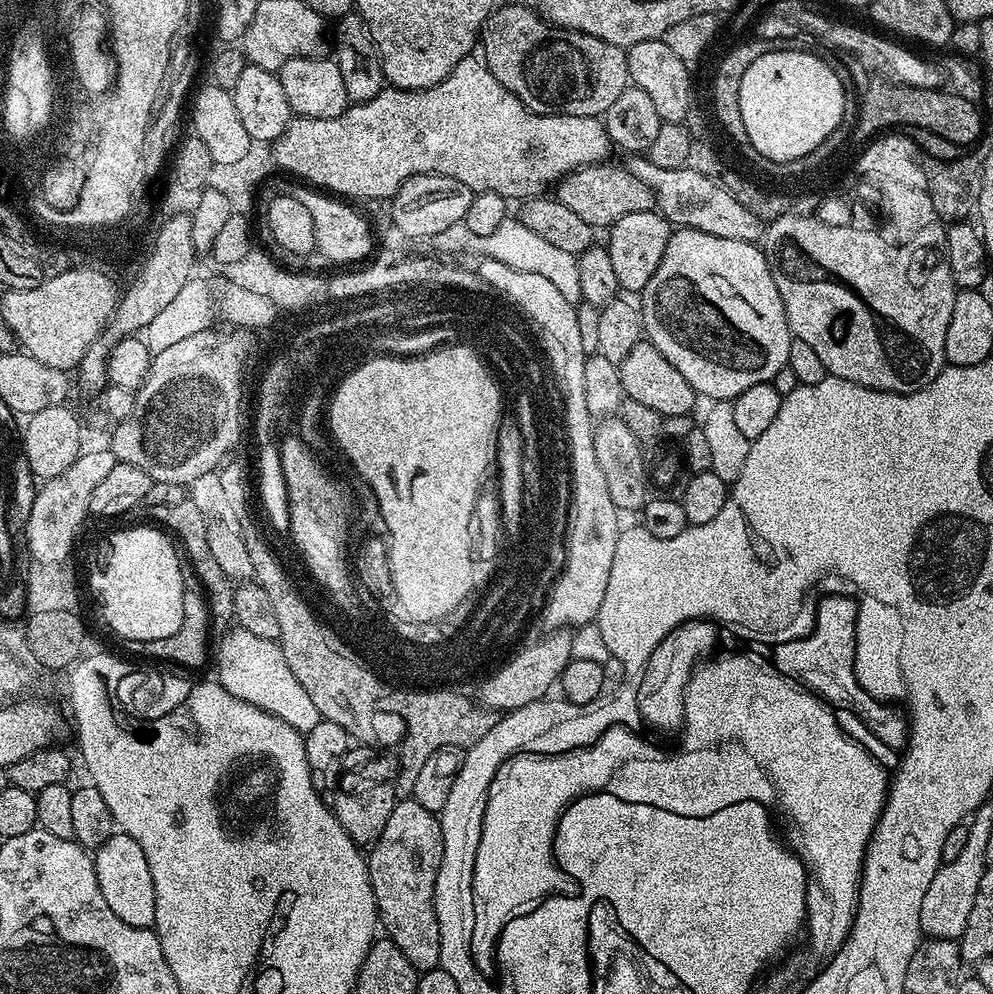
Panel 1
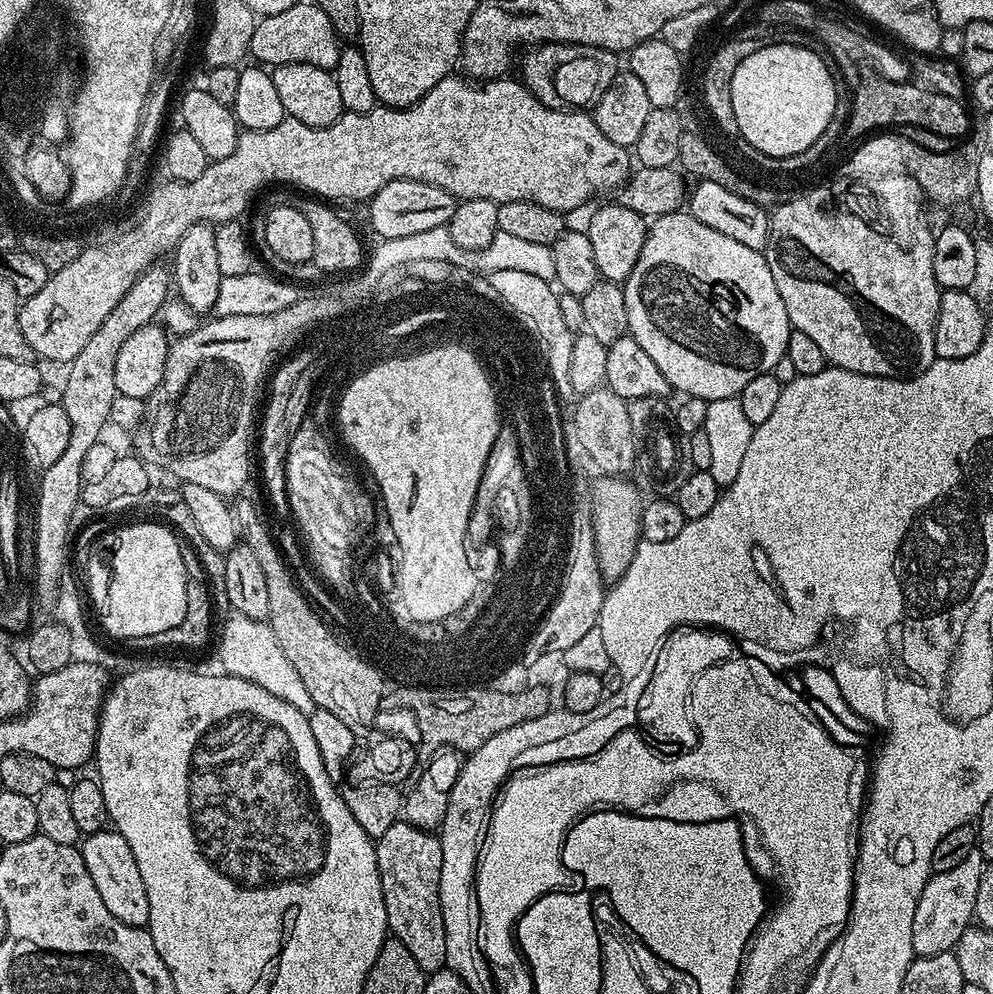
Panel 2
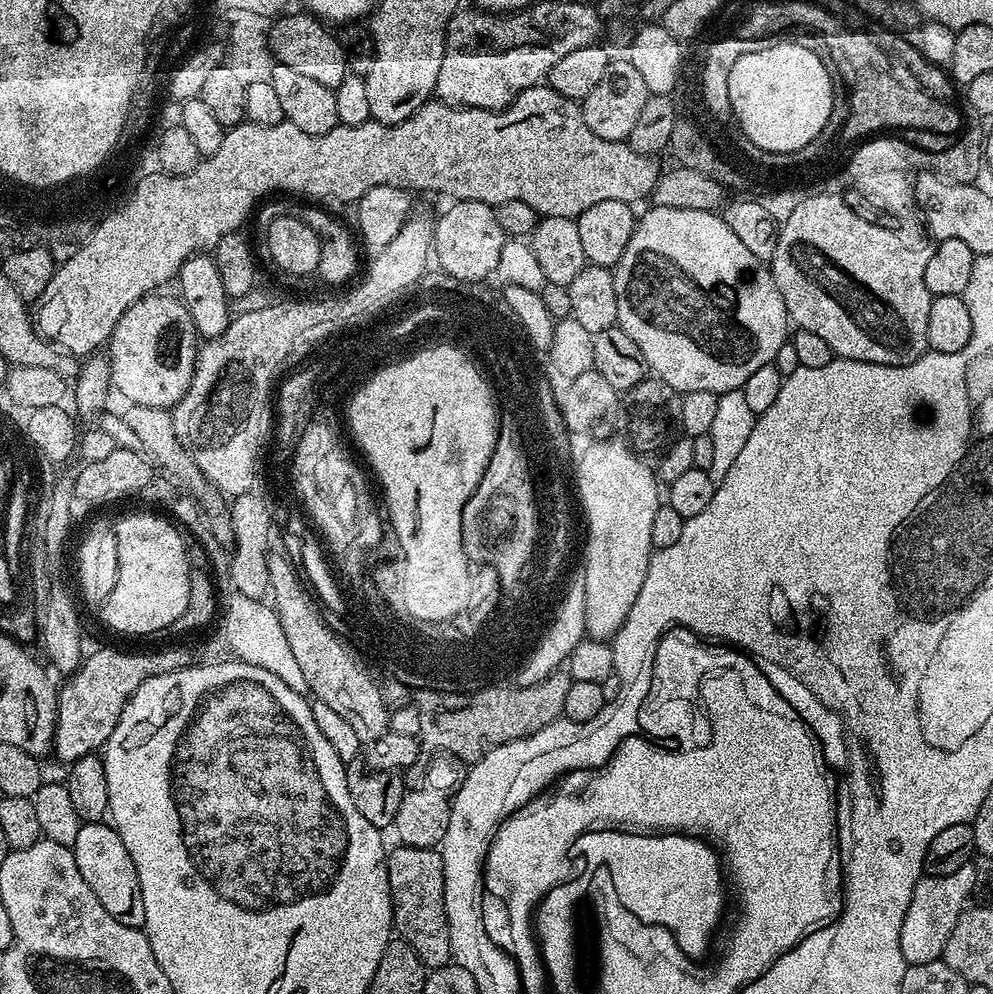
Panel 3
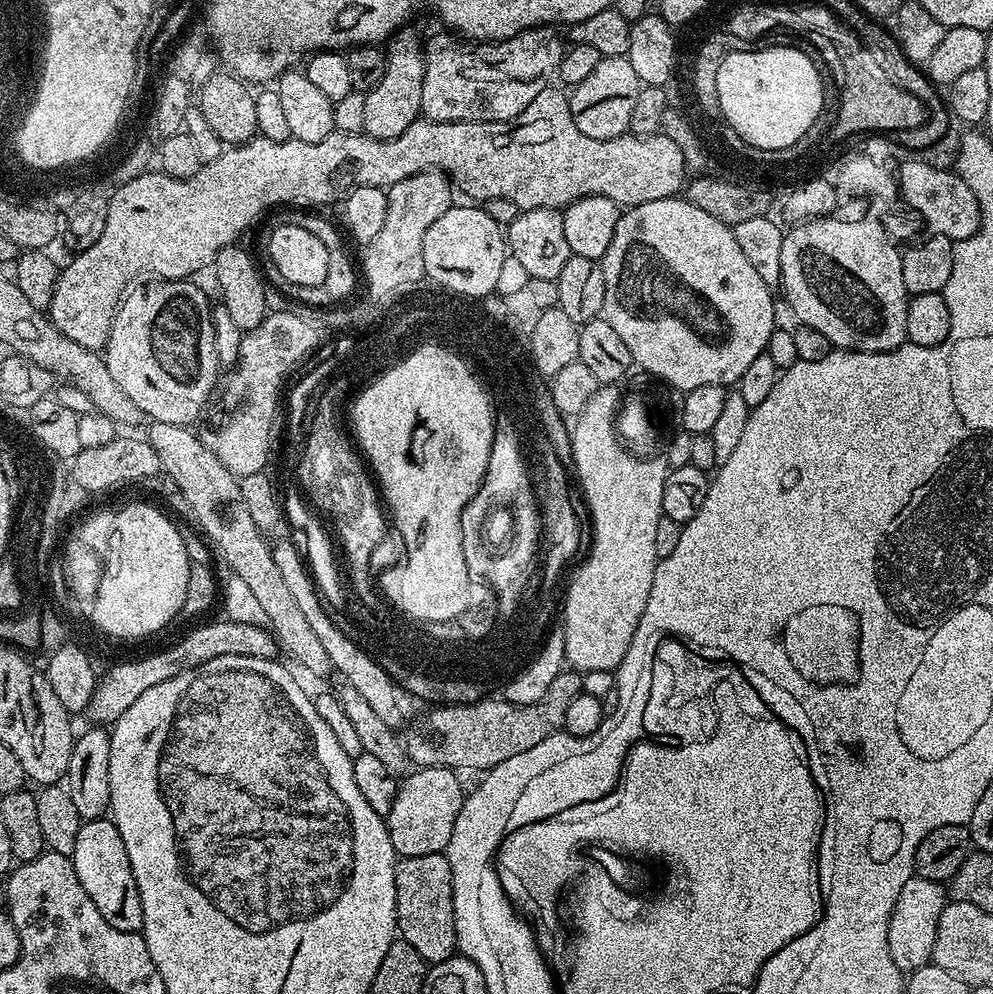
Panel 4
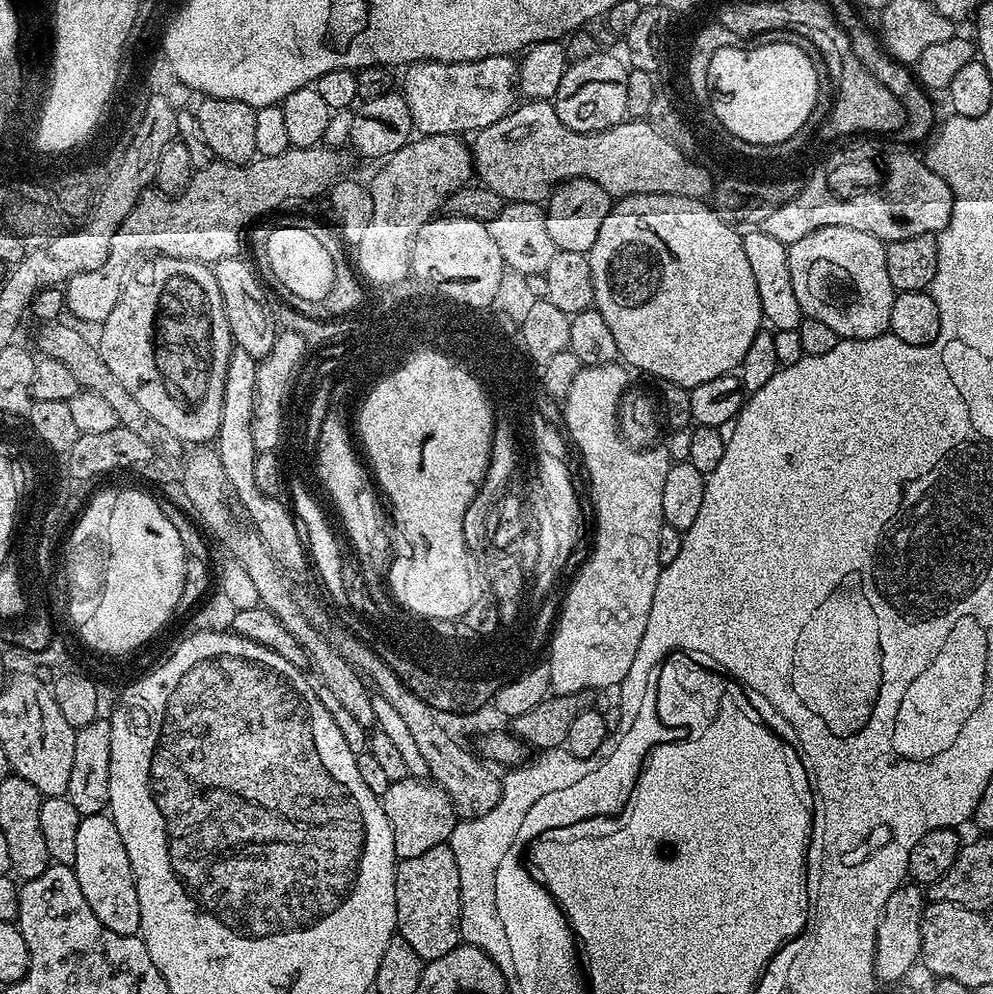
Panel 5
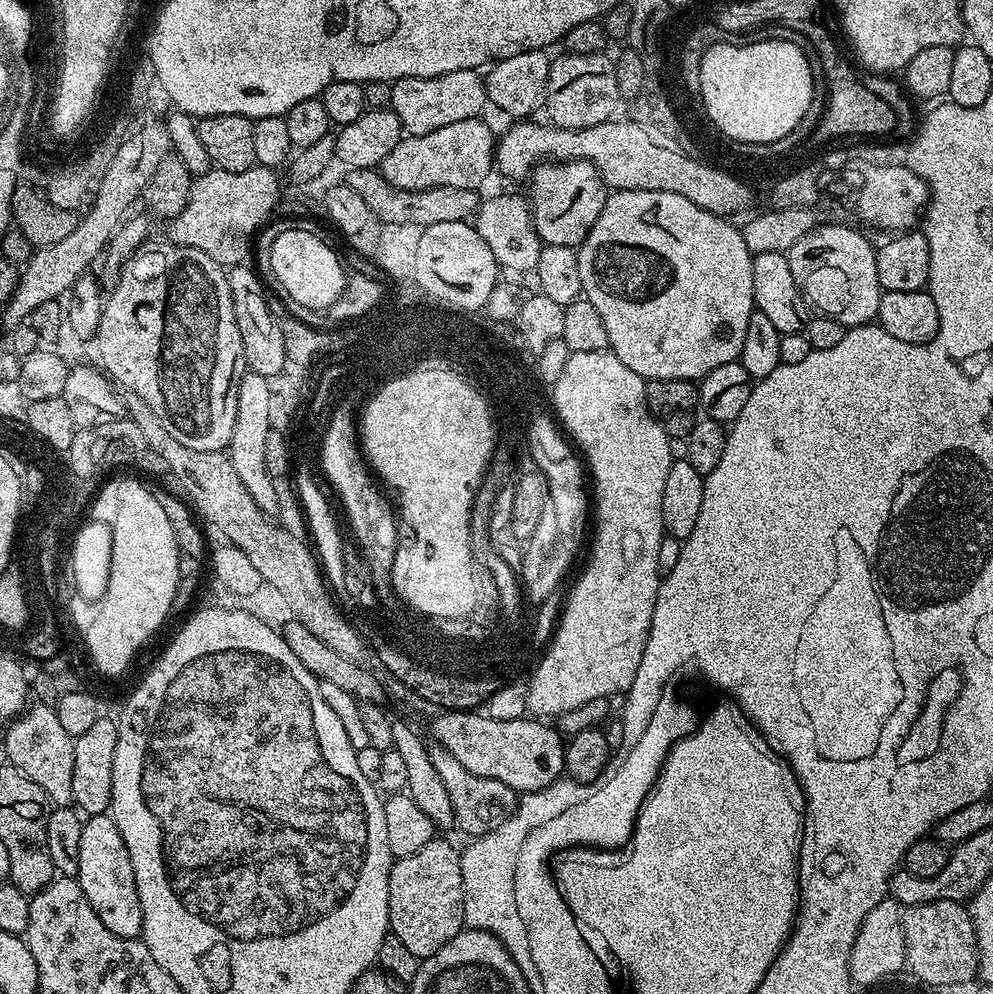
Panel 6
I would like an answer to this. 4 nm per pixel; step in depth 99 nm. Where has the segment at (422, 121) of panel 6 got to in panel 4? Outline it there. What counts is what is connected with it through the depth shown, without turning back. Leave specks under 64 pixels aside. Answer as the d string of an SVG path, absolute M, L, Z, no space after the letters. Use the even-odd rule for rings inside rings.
M545 26L519 32L514 38L491 42L469 42L455 34L440 30L423 45L424 73L422 74L422 106L420 116L434 122L494 122L512 120L542 90L546 90L557 79L566 44L560 41L555 27Z

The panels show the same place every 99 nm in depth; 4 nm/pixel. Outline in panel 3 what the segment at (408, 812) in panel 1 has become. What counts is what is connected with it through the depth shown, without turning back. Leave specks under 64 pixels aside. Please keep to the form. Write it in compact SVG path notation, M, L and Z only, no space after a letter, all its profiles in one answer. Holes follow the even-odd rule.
M396 846L387 853L388 885L392 895L392 923L399 939L406 943L418 954L425 969L445 968L452 960L450 946L450 926L446 918L446 882L444 881L444 860L435 848L415 848L414 846Z

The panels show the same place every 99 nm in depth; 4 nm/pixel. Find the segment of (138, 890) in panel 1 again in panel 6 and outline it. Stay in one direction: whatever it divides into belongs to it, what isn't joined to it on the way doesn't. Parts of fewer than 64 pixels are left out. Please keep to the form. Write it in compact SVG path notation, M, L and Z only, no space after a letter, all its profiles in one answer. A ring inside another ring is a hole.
M111 815L89 816L84 820L76 876L94 914L102 918L102 926L106 926L110 934L118 934L124 940L134 940L141 935L142 902L138 898L134 866L130 862L130 850L126 850L126 842L122 842L122 834L118 834Z

